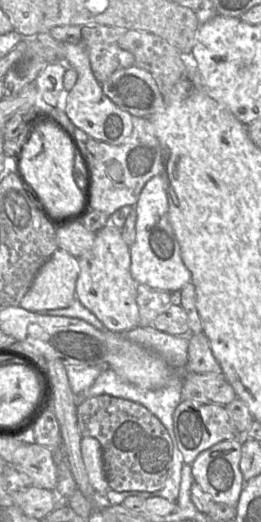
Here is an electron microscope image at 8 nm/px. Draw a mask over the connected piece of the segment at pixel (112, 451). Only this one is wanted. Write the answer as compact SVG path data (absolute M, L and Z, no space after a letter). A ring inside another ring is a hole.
M109 395L78 399L77 422L82 437L97 439L103 450L105 476L116 492L155 492L163 488L172 458L170 436L141 404Z

